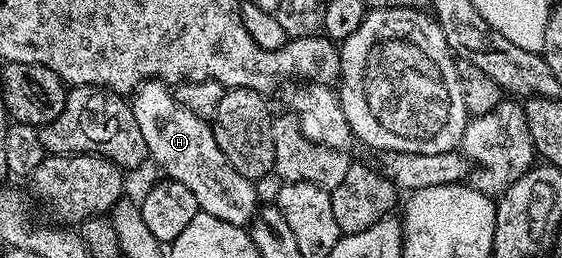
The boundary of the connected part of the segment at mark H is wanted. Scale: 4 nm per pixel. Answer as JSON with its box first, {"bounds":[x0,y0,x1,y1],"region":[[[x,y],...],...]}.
{"bounds":[132,79,260,227],"region":[[[148,79],[136,88],[132,95],[132,106],[136,125],[140,125],[140,133],[144,136],[144,145],[148,145],[150,159],[158,162],[170,174],[167,176],[173,182],[183,183],[192,189],[199,211],[220,217],[220,221],[228,221],[237,227],[246,227],[254,222],[260,210],[255,180],[241,175],[228,161],[228,157],[224,157],[220,145],[216,145],[213,126],[203,116],[184,109],[184,105],[175,101],[173,90],[157,79]]]}

